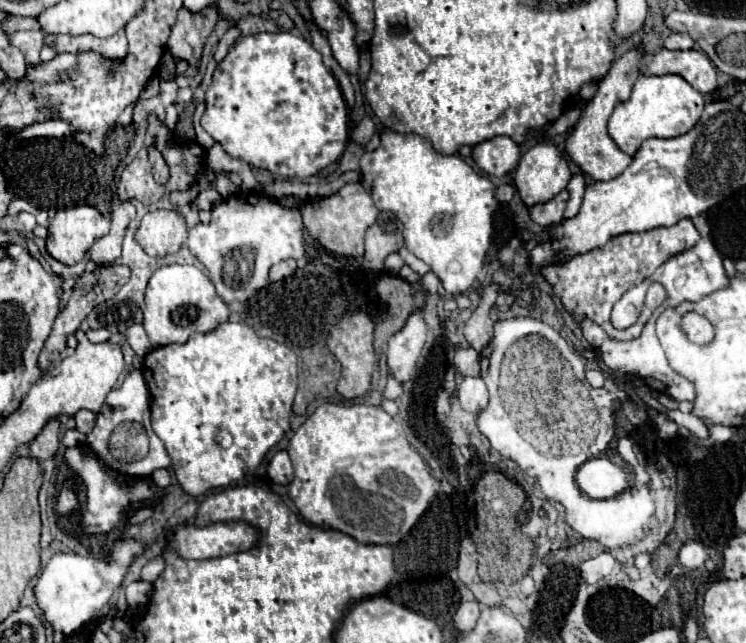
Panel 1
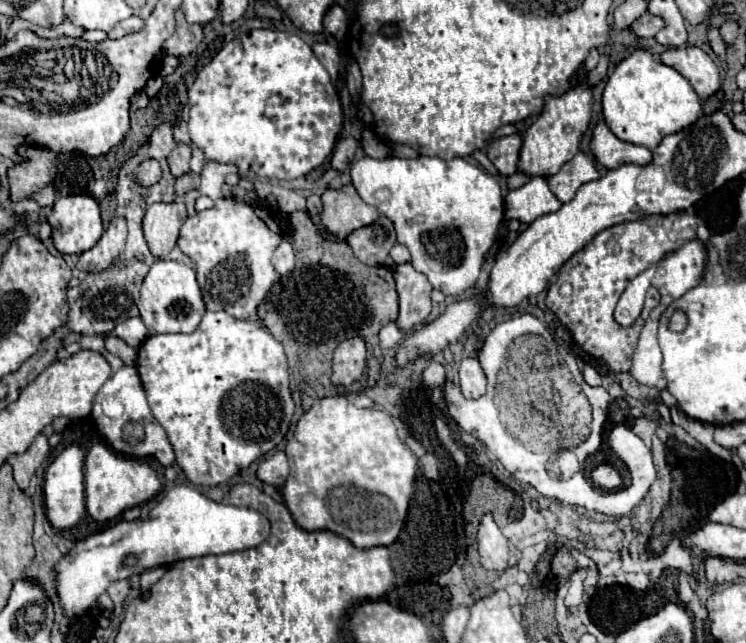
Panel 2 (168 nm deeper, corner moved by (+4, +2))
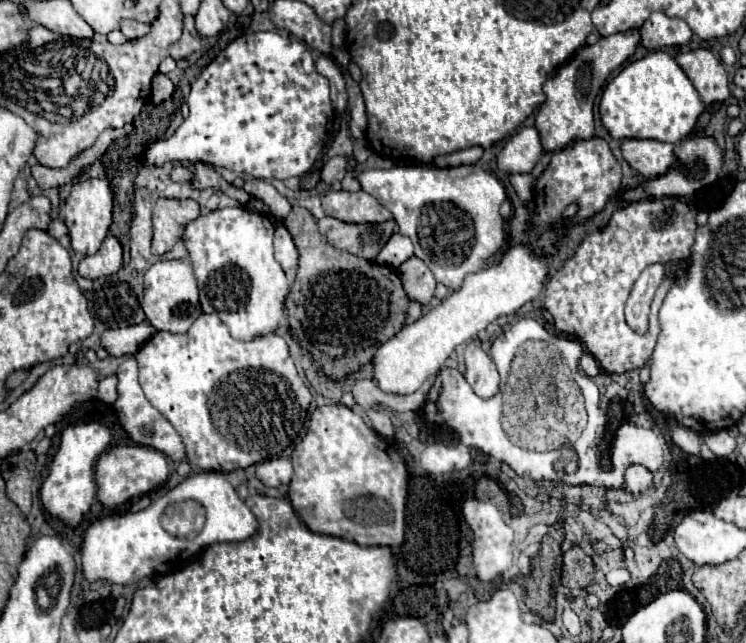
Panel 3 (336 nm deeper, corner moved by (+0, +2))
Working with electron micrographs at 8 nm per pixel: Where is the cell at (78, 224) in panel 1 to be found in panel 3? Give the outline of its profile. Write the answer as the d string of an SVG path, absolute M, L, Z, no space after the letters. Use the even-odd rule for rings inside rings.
M90 178L84 182L76 182L64 200L64 206L60 208L60 220L68 226L68 236L72 250L78 254L96 254L102 246L110 220L112 220L112 190L108 186L108 180L104 178Z

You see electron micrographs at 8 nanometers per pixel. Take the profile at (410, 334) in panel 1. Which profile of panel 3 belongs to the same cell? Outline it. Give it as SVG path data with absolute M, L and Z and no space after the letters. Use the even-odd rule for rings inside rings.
M412 256L398 268L398 274L410 302L420 302L422 306L428 306L428 302L434 298L436 288L436 280L430 268L420 258Z

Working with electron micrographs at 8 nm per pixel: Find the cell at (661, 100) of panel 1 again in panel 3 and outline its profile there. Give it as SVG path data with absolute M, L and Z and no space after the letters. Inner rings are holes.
M650 52L644 58L630 62L608 82L600 100L602 124L616 140L652 138L670 144L680 142L690 134L702 110L704 106L696 88L680 70L676 60L666 52Z

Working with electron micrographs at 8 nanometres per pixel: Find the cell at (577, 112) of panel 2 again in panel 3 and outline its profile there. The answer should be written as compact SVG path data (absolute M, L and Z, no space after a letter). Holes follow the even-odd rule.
M626 30L606 38L600 38L594 46L582 46L568 64L560 66L556 74L544 84L546 102L540 106L536 116L536 130L540 132L544 152L560 152L578 140L594 136L594 100L606 84L612 70L624 64L640 44L640 30Z

